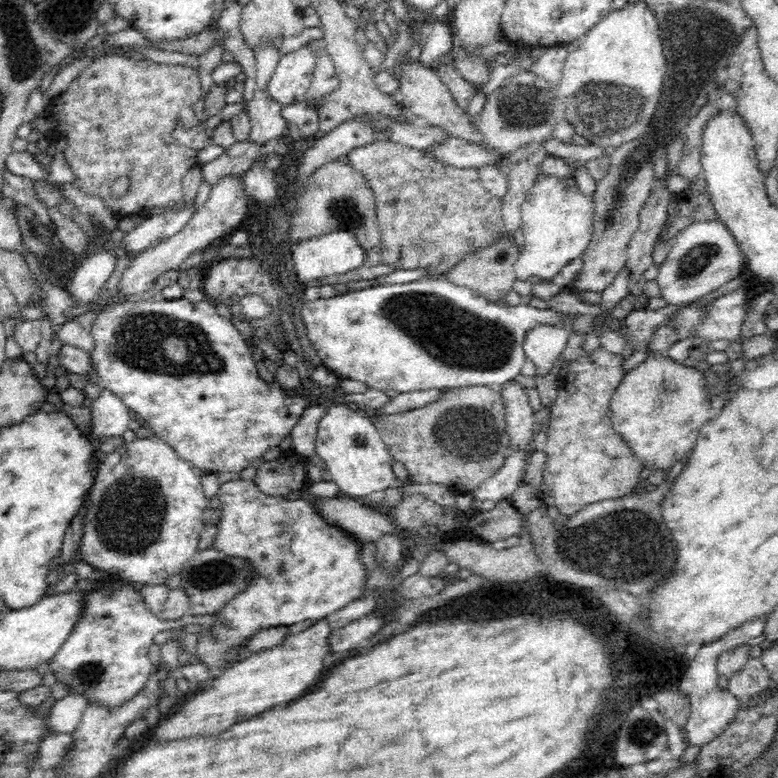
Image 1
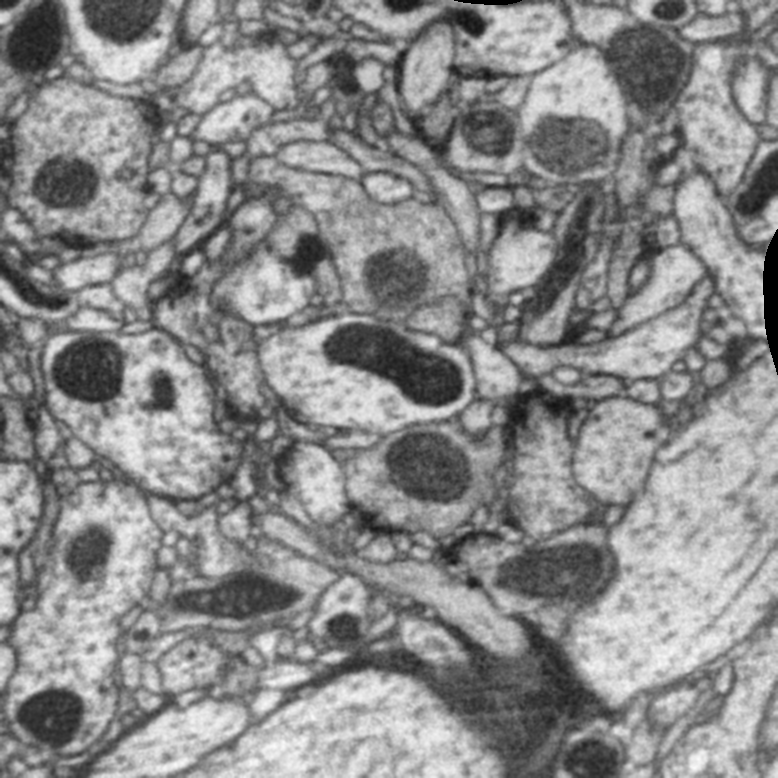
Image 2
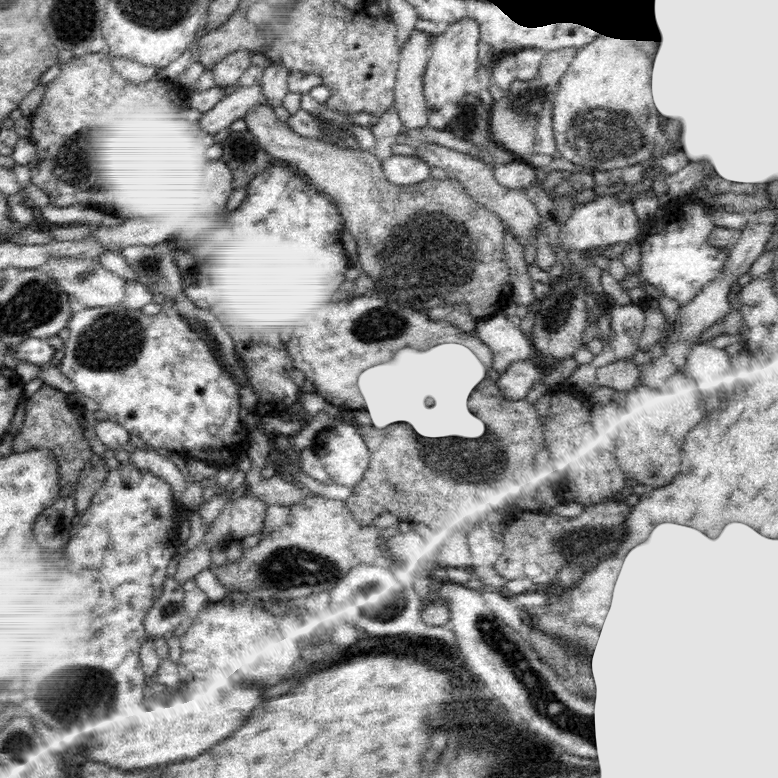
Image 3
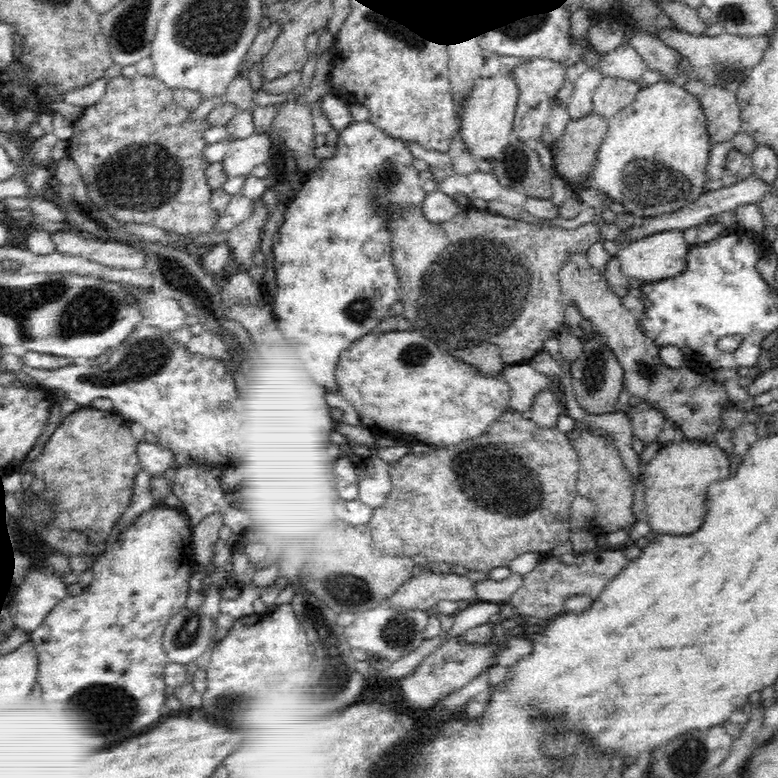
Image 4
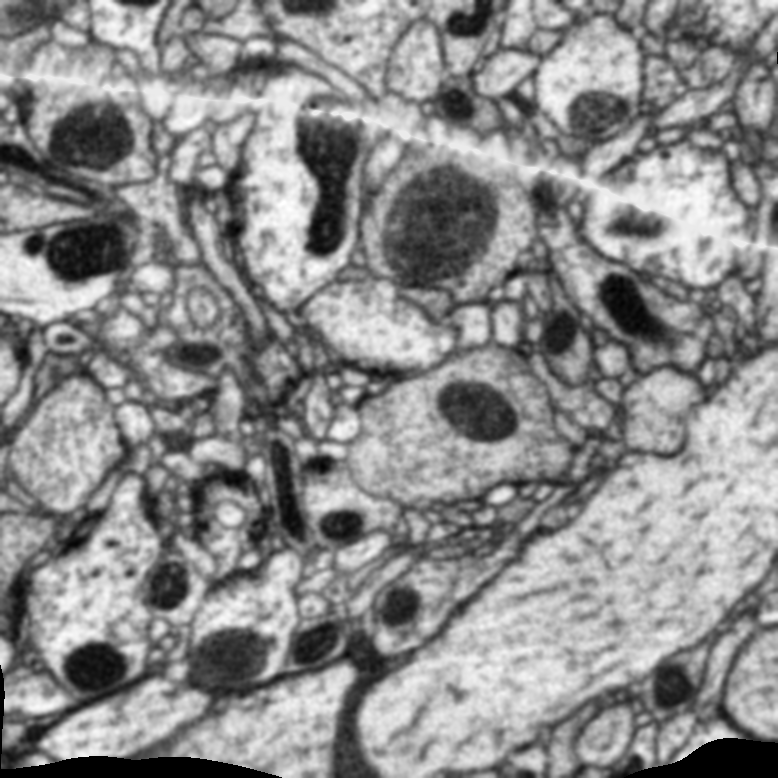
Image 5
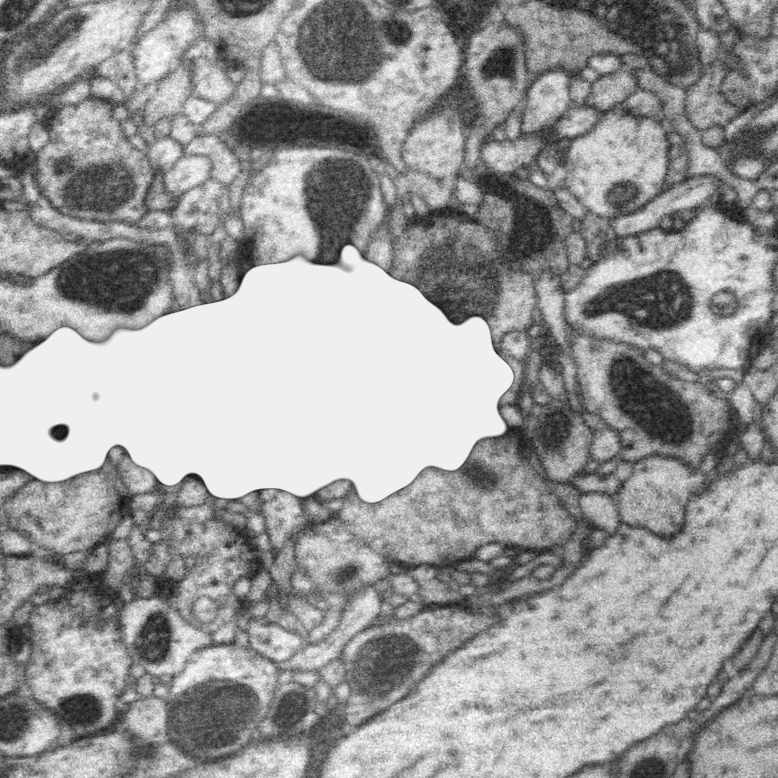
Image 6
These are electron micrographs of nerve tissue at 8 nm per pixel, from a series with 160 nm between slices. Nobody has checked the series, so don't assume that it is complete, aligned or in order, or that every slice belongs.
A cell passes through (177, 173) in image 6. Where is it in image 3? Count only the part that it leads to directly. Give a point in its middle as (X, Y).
(232, 108)

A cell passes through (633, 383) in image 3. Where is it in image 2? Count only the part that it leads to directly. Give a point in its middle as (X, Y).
(590, 388)

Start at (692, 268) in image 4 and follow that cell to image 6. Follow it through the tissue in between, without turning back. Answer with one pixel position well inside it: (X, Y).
(652, 291)

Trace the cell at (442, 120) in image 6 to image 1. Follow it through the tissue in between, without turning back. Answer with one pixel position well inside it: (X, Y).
(475, 23)

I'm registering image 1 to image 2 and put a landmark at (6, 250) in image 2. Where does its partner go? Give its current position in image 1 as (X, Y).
(45, 219)

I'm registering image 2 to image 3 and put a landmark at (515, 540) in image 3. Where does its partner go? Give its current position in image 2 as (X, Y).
(473, 570)

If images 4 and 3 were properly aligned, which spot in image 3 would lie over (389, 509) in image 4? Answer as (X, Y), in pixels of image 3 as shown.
(354, 485)

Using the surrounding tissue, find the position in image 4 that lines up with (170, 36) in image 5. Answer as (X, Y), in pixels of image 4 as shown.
(231, 92)

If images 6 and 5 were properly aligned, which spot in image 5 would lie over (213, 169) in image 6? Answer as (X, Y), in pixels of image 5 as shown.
(198, 122)

